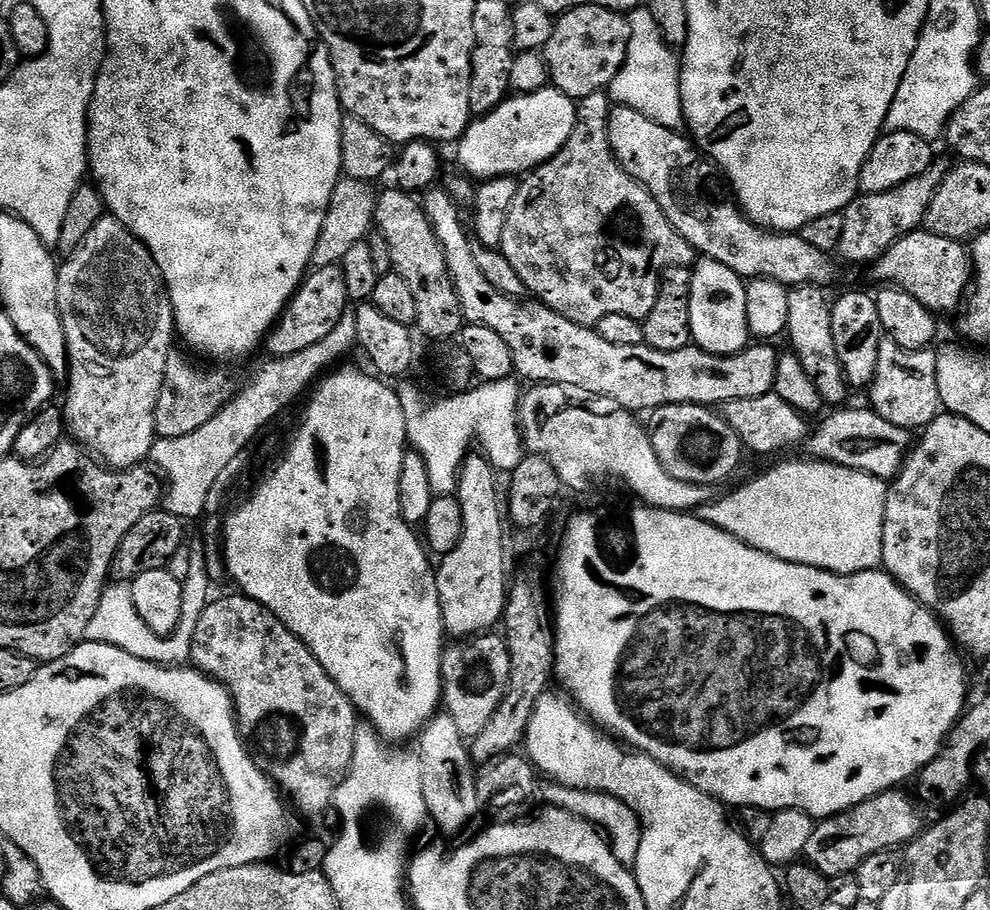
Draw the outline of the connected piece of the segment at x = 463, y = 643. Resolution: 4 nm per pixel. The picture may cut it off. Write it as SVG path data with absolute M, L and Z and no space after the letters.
M503 635L456 638L440 654L442 708L454 718L458 734L466 738L482 734L482 726L486 726L494 710L498 710L502 694L506 694L506 682L510 682L510 654Z

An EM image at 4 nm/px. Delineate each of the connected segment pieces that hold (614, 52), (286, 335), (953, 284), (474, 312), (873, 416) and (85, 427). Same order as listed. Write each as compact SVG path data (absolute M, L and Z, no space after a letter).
M591 2L581 8L572 8L556 20L556 29L550 42L542 49L544 61L548 63L548 75L551 83L562 94L579 102L595 92L605 91L612 79L618 75L628 53L628 21L619 12L594 6Z
M337 264L313 269L292 296L275 327L268 333L264 343L264 350L268 352L266 354L273 359L289 357L290 354L298 354L299 351L314 346L338 326L342 317L347 315L347 306L350 306L350 301L340 266Z
M927 230L911 232L894 242L894 246L876 260L874 271L881 285L900 288L918 298L918 302L933 314L955 313L961 307L974 276L969 249L961 241L942 238Z
M440 186L429 188L427 192L423 193L422 203L426 218L430 218L434 234L444 251L444 257L460 299L460 313L464 315L467 323L495 330L505 340L506 346L510 346L510 354L514 354L517 377L525 376L526 379L532 380L528 382L533 385L578 386L582 390L586 390L589 397L605 396L606 399L613 400L613 405L627 408L636 414L644 411L647 413L653 408L661 408L667 404L723 406L738 398L762 398L767 392L772 391L774 378L778 374L780 352L768 345L771 343L753 343L743 352L736 352L733 356L710 354L695 346L673 352L654 350L645 343L638 346L614 346L614 342L606 342L606 338L602 338L591 327L570 322L570 318L562 318L562 314L550 310L545 304L539 302L523 304L525 302L523 299L513 298L494 290L494 286L490 286L490 282L486 282L486 274L482 274L482 270L478 270L478 262L474 262L474 244L470 239L469 229L467 232L463 222L460 221L461 205L456 204L454 198L450 198L448 191Z
M852 407L833 411L836 412L833 416L825 415L817 428L815 425L806 441L807 455L813 460L865 472L885 482L895 480L896 475L904 469L904 462L913 447L913 433L909 429L894 426L894 422L886 422L886 418L872 411L871 407Z
M105 214L77 252L59 265L58 310L68 347L68 397L62 403L62 415L71 439L113 470L143 465L157 440L154 414L176 332L172 299L158 262L122 221Z

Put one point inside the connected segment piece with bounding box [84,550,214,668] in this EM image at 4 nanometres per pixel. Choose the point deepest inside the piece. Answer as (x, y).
(116, 623)

